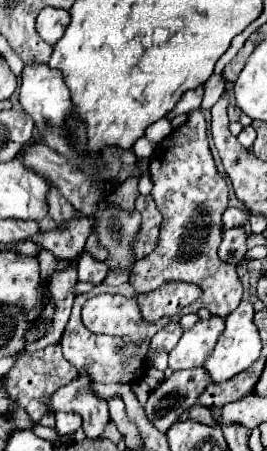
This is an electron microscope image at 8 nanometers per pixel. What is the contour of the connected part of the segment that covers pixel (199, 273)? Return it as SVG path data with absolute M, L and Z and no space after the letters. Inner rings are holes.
M194 110L188 116L188 122L184 126L174 130L170 136L166 136L156 146L156 150L150 158L150 176L152 176L152 182L154 182L152 198L154 198L158 210L164 216L162 226L160 226L160 242L158 242L158 248L152 254L148 254L146 258L136 262L134 272L130 273L131 285L136 288L138 294L142 294L142 292L147 293L156 290L166 280L194 282L194 284L202 286L204 294L202 294L202 298L196 300L196 304L186 306L180 314L188 314L188 312L196 312L200 308L206 308L206 310L210 310L210 314L228 316L230 312L234 312L234 308L238 308L238 304L242 300L242 284L238 280L236 266L224 264L218 258L218 244L222 242L222 234L224 234L222 212L228 208L228 184L216 170L214 158L212 158L210 148L208 148L206 120L204 120L200 110Z

